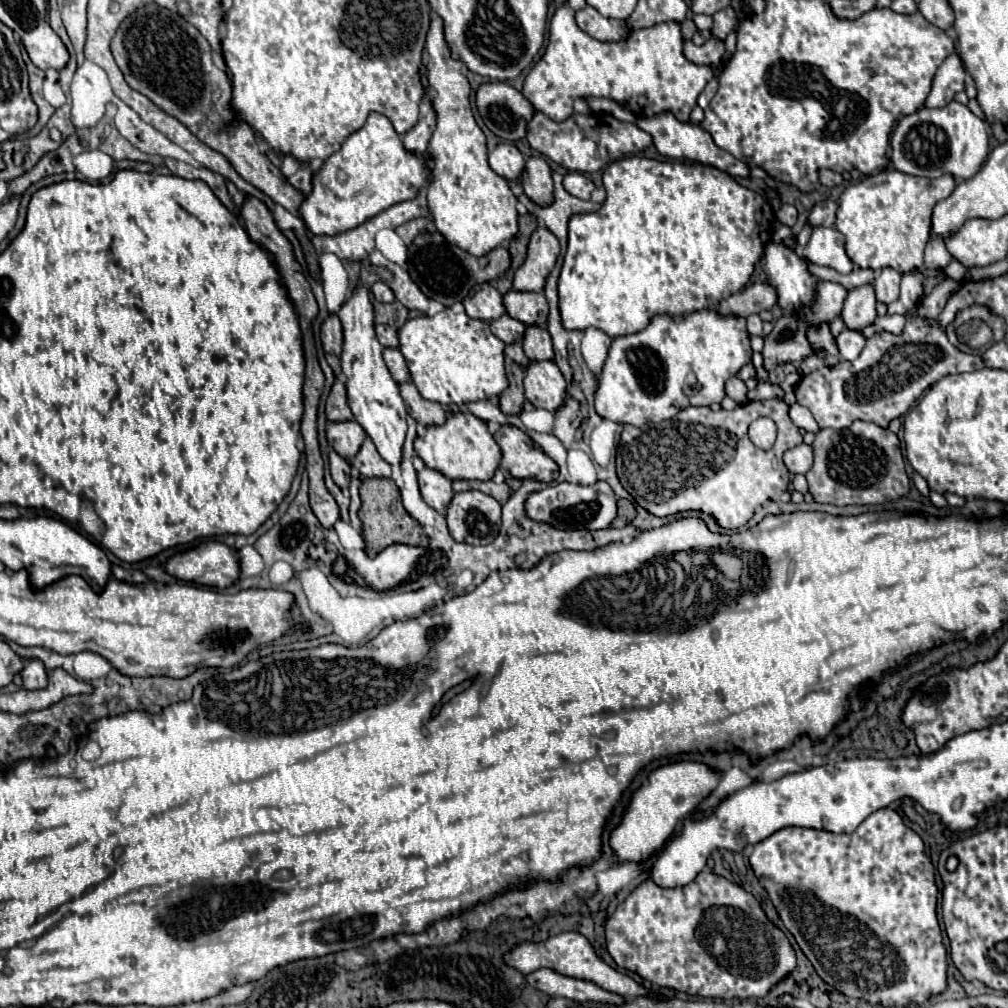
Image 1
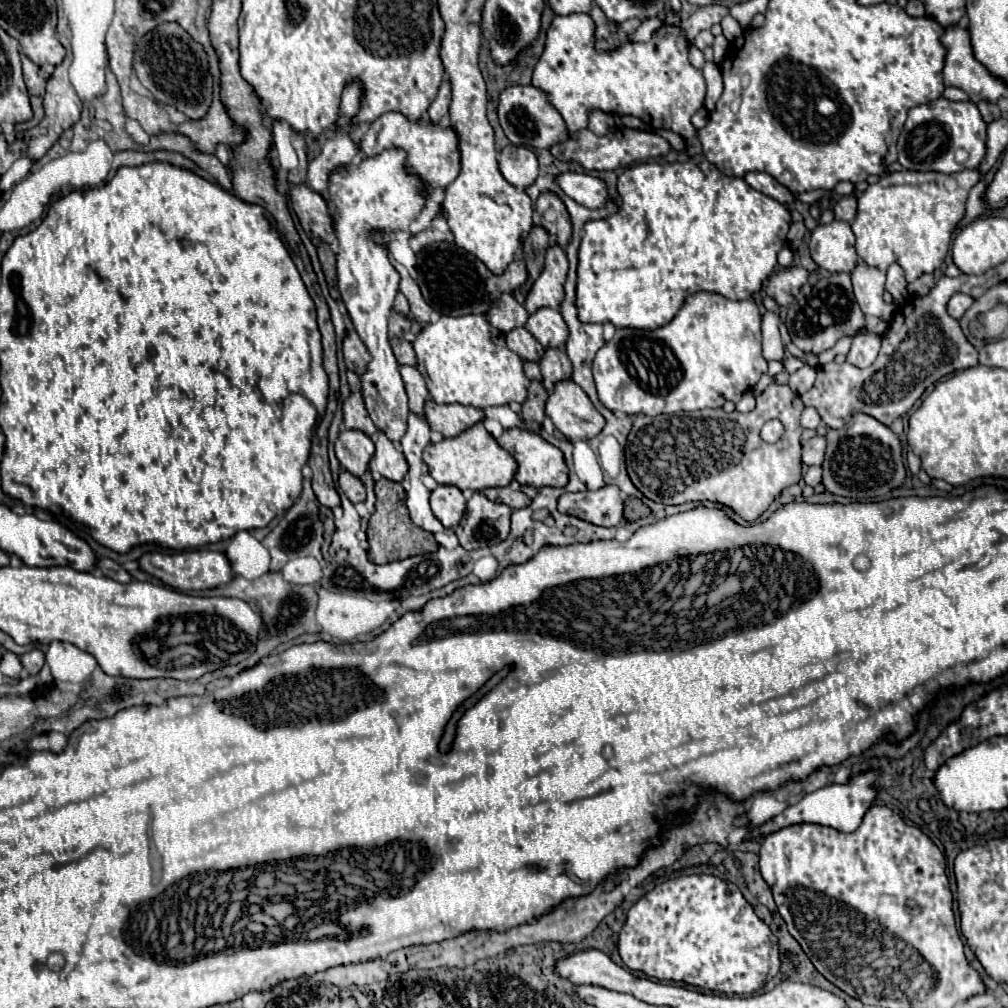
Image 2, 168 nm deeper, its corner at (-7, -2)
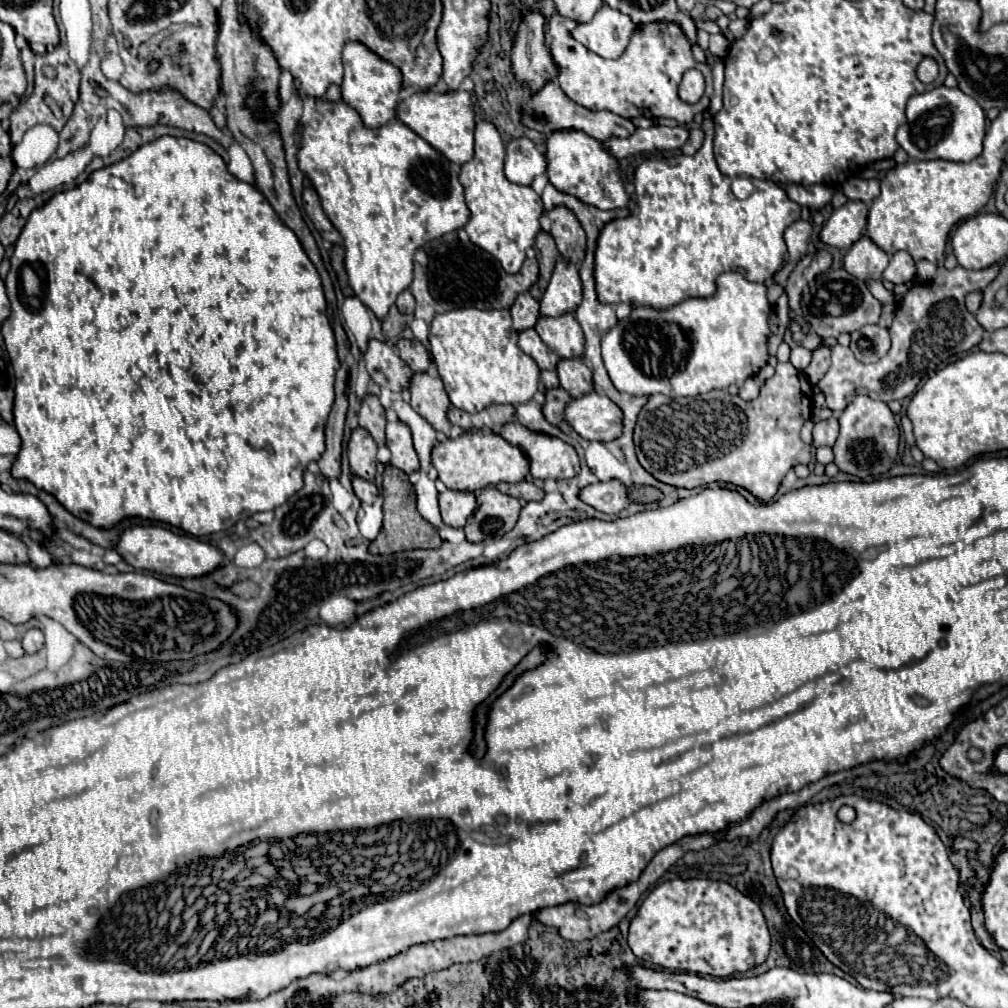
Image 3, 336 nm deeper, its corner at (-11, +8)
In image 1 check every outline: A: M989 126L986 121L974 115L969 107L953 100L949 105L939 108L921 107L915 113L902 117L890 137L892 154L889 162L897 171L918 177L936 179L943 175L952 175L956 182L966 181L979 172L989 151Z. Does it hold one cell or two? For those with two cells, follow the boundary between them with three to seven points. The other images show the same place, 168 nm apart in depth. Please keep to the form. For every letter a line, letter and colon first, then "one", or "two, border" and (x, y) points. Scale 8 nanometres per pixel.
A: one

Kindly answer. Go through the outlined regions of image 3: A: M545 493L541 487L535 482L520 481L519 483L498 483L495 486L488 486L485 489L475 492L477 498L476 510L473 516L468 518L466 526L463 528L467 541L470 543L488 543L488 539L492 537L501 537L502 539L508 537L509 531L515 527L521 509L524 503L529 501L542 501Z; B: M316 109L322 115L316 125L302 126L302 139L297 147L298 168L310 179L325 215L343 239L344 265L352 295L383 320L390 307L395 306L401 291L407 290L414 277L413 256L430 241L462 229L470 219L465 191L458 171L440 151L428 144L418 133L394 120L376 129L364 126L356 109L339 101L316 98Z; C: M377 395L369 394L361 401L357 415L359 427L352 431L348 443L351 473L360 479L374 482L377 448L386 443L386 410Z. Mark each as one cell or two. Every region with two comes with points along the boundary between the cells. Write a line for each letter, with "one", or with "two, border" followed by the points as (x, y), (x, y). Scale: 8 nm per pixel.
A: two, border (494, 486), (500, 491), (518, 498), (523, 503)
B: one
C: two, border (359, 427), (362, 426), (367, 430), (377, 447)

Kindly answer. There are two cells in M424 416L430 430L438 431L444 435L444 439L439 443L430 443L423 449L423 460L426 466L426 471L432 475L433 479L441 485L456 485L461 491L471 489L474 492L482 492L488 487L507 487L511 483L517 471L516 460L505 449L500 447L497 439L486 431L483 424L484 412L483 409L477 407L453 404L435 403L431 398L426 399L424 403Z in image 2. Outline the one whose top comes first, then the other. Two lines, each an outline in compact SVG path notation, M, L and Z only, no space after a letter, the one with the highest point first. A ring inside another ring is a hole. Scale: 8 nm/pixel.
M431 398L426 399L423 411L423 419L430 426L430 430L438 431L444 437L455 437L484 419L483 409L457 403L435 403Z
M483 422L475 423L455 437L445 437L423 449L426 471L441 485L456 485L461 491L482 492L488 487L507 487L517 471L516 460L500 447L497 439L486 431Z

